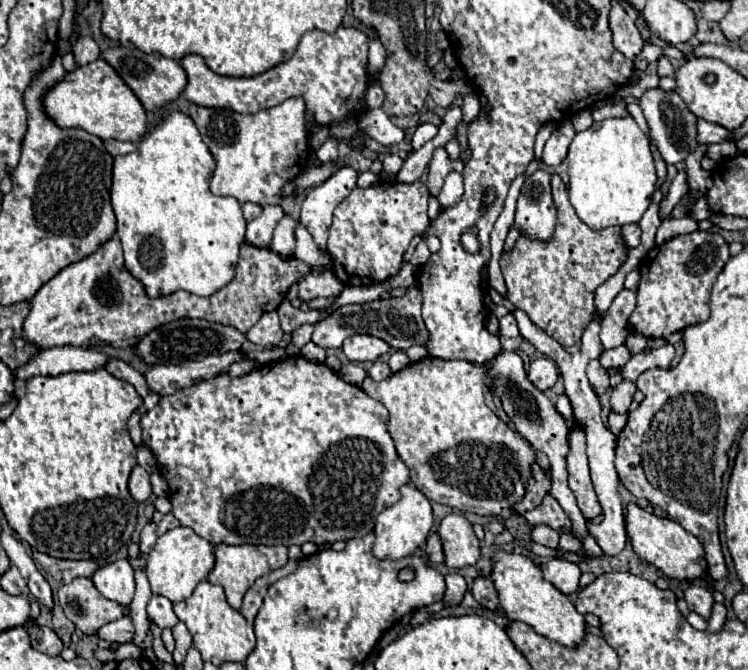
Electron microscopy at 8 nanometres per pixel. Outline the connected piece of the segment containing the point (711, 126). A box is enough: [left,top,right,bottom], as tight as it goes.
[698,119,730,143]

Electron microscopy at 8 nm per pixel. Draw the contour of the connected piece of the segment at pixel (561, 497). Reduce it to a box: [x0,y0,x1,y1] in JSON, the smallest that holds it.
[486,351,588,539]

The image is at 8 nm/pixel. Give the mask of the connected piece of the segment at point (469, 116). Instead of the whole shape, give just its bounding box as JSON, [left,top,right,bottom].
[462,93,480,123]

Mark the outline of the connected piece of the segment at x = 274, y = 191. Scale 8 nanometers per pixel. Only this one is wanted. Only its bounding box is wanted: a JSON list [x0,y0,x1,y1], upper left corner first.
[190,97,308,207]

